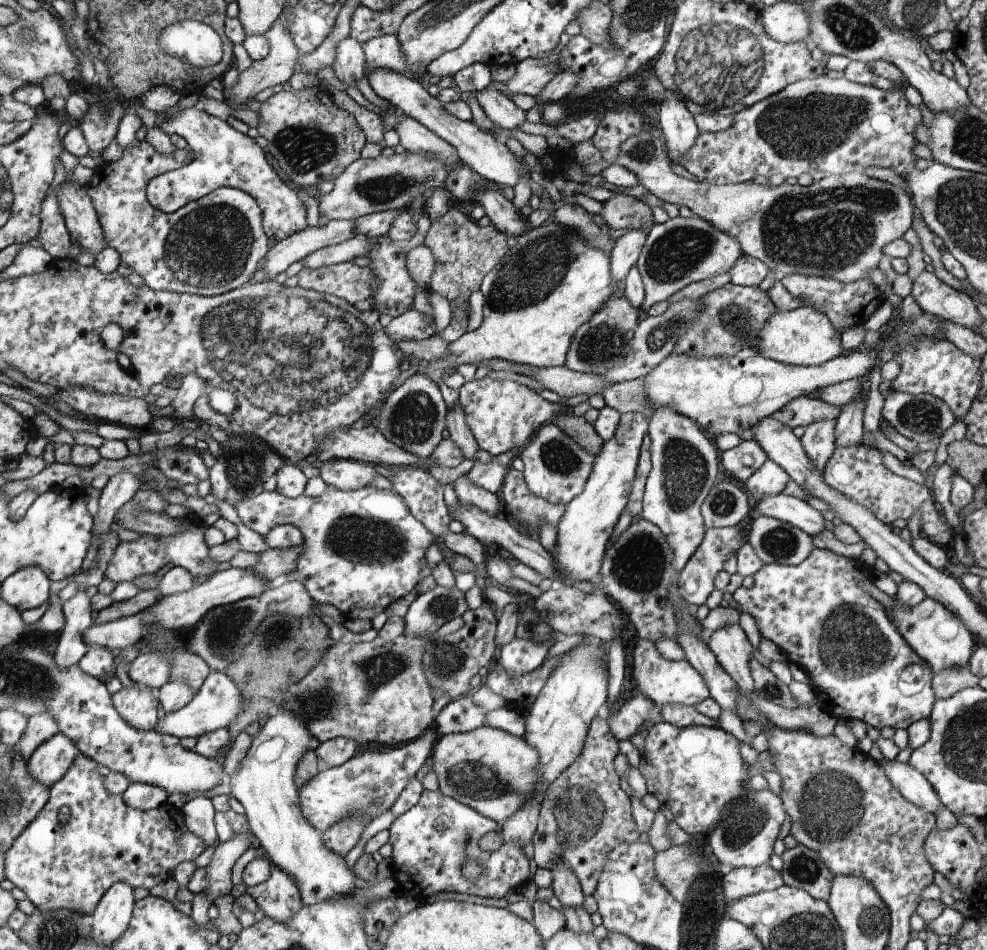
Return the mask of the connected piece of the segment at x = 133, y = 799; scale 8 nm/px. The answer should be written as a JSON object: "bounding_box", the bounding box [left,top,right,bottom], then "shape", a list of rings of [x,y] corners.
{"bounding_box":[122,782,169,812],"shape":[[[142,782],[130,783],[122,794],[126,806],[142,810],[142,812],[148,812],[148,810],[154,810],[167,804],[169,796],[164,788]]]}

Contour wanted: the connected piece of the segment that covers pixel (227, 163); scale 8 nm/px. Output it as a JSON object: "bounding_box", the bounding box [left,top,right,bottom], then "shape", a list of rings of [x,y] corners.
{"bounding_box":[146,106,308,240],"shape":[[[196,106],[170,114],[168,120],[160,122],[159,128],[169,136],[177,134],[184,138],[188,142],[188,150],[194,152],[194,158],[183,168],[152,178],[146,188],[152,207],[166,213],[176,212],[188,202],[196,201],[219,187],[232,187],[247,192],[259,202],[263,210],[263,230],[267,231],[270,240],[285,240],[308,227],[306,206],[297,190],[284,183],[265,149],[247,134],[234,130],[225,120],[210,116]]]}

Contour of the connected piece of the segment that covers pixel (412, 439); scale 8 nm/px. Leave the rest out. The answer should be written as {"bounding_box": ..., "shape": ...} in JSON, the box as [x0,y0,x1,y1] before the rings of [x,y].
{"bounding_box":[371,371,447,458],"shape":[[[418,371],[410,376],[400,388],[389,394],[380,414],[371,424],[394,446],[408,450],[414,456],[428,458],[434,453],[440,440],[443,440],[442,432],[444,428],[447,428],[446,418],[447,406],[437,384],[426,374],[420,374]]]}

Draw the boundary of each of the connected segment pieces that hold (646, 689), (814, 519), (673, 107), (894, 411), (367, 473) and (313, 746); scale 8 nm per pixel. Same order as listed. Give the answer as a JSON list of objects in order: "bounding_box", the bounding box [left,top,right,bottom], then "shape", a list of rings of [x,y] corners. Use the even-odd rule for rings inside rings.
[{"bounding_box":[634,640,710,707],"shape":[[[638,640],[634,648],[634,678],[640,693],[658,707],[666,704],[680,704],[696,707],[710,697],[708,684],[704,676],[695,670],[686,660],[672,662],[659,655],[651,641]]]},{"bounding_box":[754,492,825,537],"shape":[[[784,492],[774,496],[764,496],[756,502],[754,514],[776,518],[777,521],[788,522],[789,525],[800,528],[810,537],[820,534],[825,529],[824,518],[821,512],[815,510],[798,498],[789,496]]]},{"bounding_box":[657,89,701,164],"shape":[[[666,89],[664,98],[657,103],[657,107],[660,128],[668,147],[667,156],[672,164],[678,163],[701,133],[691,112],[669,89]]]},{"bounding_box":[882,392,956,443],"shape":[[[891,392],[883,406],[882,418],[902,436],[917,443],[942,437],[944,432],[956,422],[953,414],[949,412],[948,406],[942,400],[926,393],[912,396],[907,393]]]},{"bounding_box":[319,459,378,491],"shape":[[[351,459],[324,461],[319,466],[322,480],[342,491],[365,488],[378,475],[374,465]]]},{"bounding_box":[227,708,355,905],"shape":[[[284,708],[274,710],[274,715],[262,722],[259,734],[252,737],[246,756],[233,774],[227,776],[230,795],[242,804],[250,831],[258,838],[262,850],[266,850],[264,857],[296,880],[303,905],[342,898],[355,890],[355,874],[348,869],[345,858],[332,854],[324,846],[322,832],[300,812],[299,789],[295,783],[300,758],[308,750],[316,751],[321,744],[296,714]]]}]

